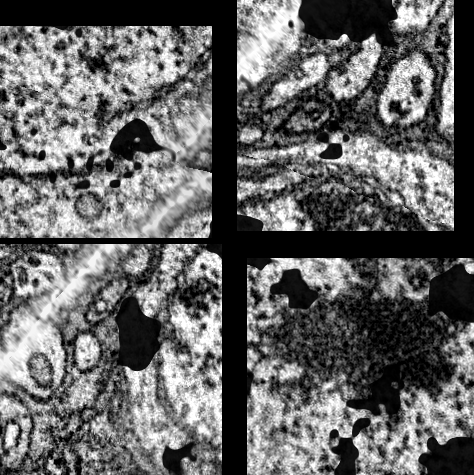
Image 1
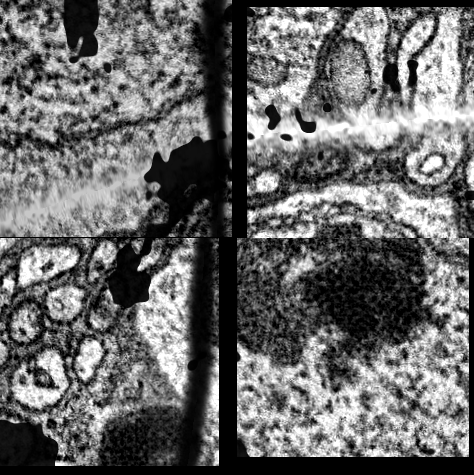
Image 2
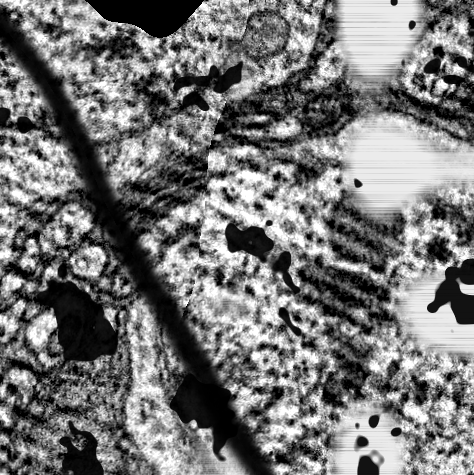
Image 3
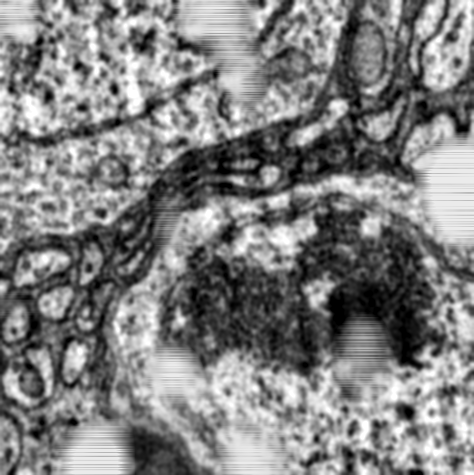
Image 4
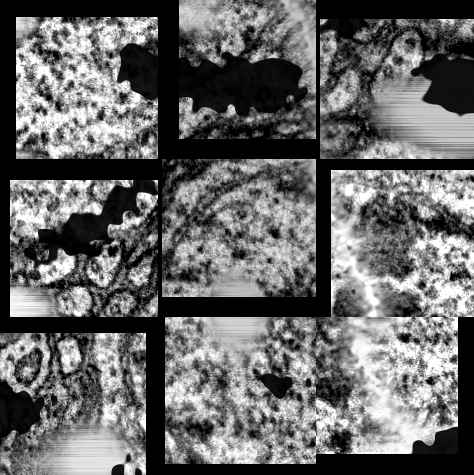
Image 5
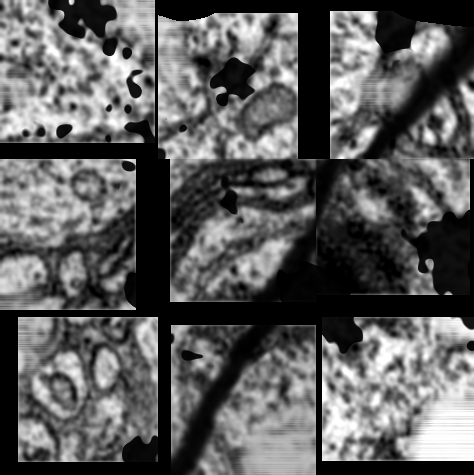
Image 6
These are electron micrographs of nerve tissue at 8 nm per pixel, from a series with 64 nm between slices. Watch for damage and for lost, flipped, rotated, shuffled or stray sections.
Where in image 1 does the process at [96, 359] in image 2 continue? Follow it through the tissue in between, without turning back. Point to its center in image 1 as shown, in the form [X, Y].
[87, 355]

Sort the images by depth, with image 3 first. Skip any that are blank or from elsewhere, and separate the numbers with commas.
3, 5, 1, 6, 4, 2

